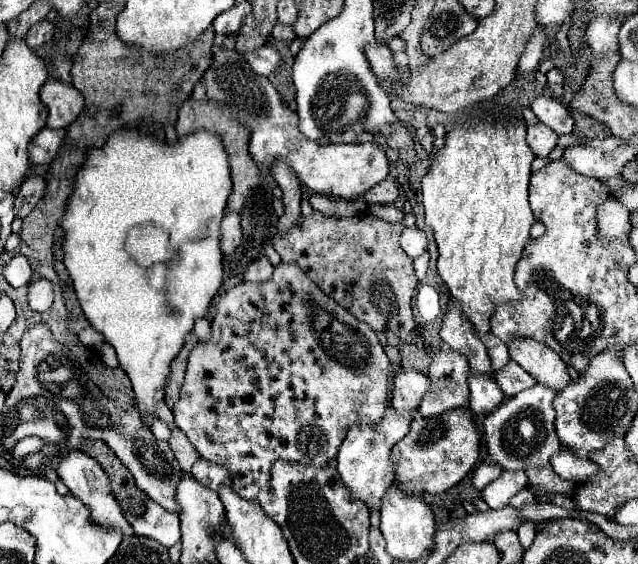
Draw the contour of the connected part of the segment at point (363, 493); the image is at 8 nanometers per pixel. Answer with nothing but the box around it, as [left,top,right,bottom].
[336,406,414,510]

